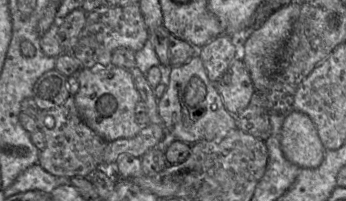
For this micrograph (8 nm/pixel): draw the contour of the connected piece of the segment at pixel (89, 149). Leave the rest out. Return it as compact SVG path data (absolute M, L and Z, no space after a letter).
M69 96L62 105L55 109L40 110L35 120L45 138L45 147L39 153L37 164L49 174L66 179L89 178L95 170L103 167L103 153L108 142L85 124L73 96Z

